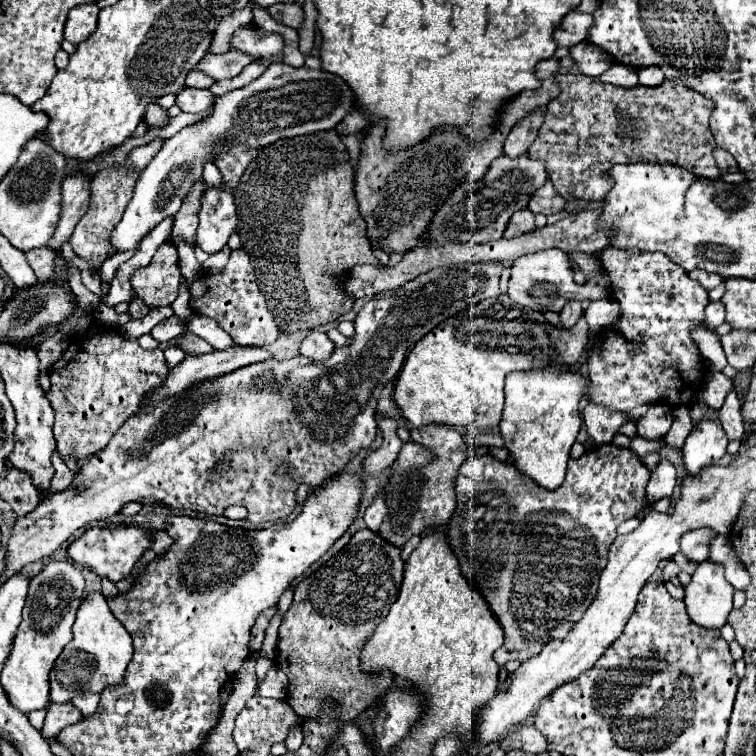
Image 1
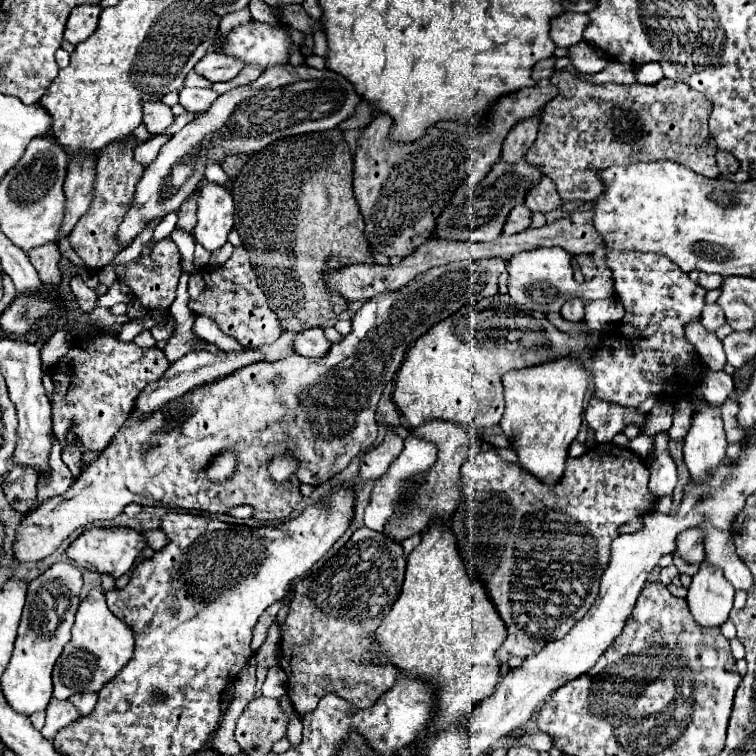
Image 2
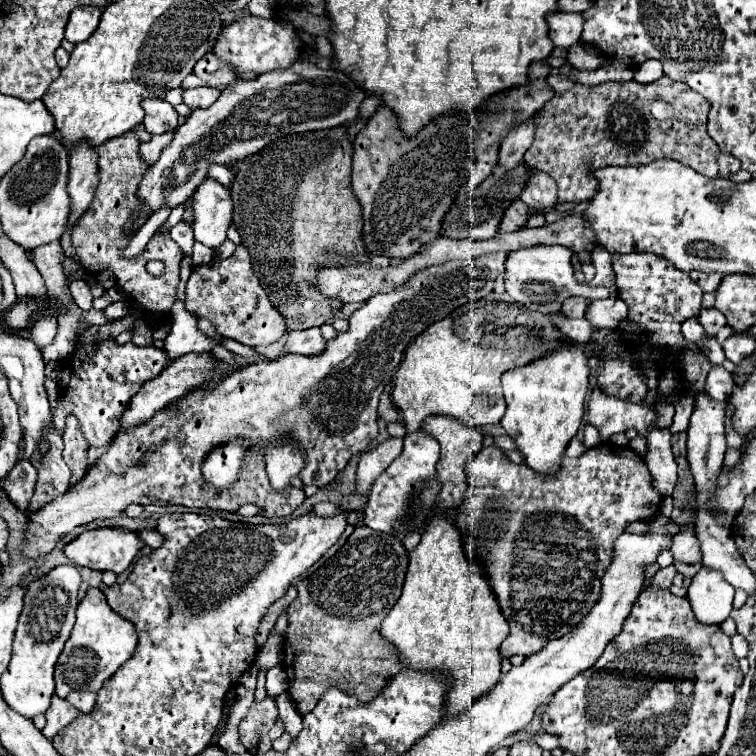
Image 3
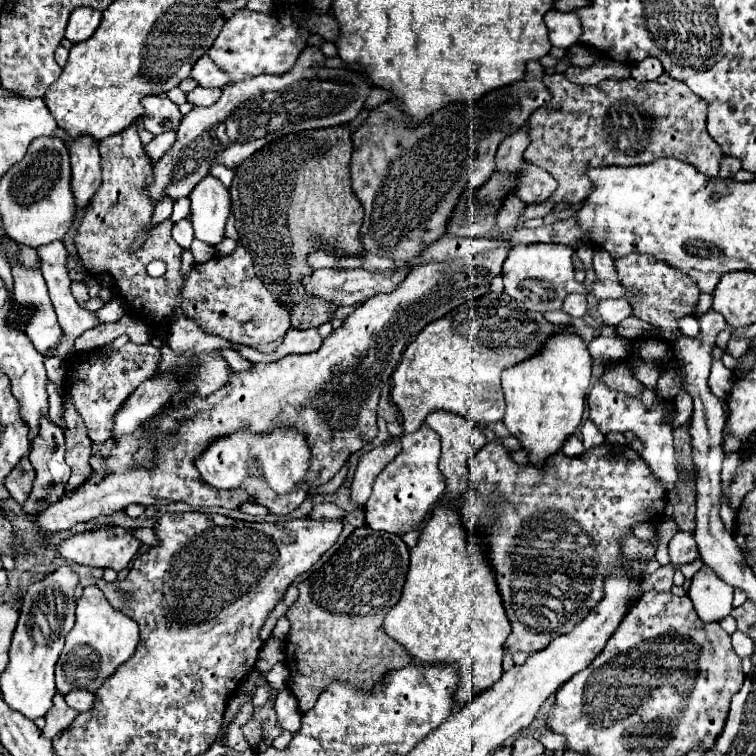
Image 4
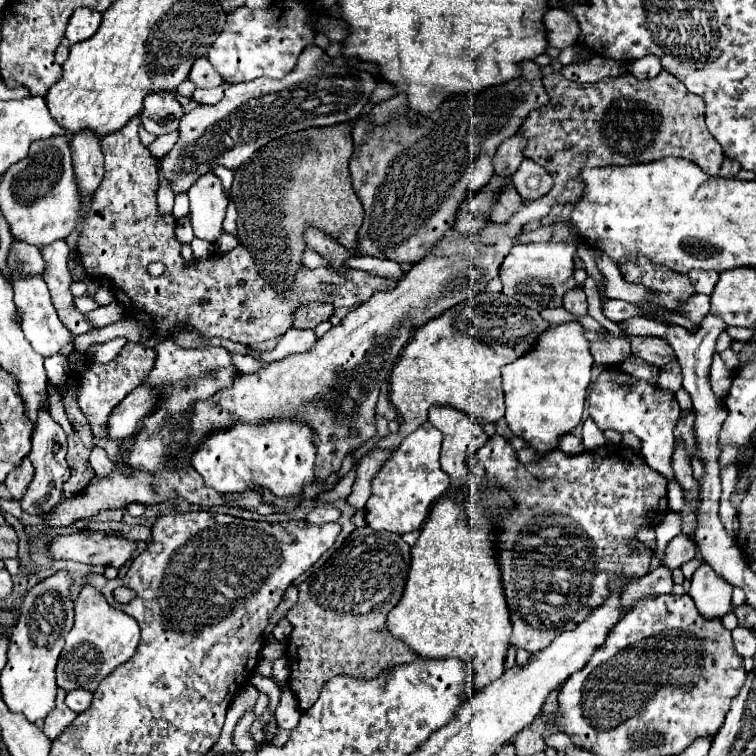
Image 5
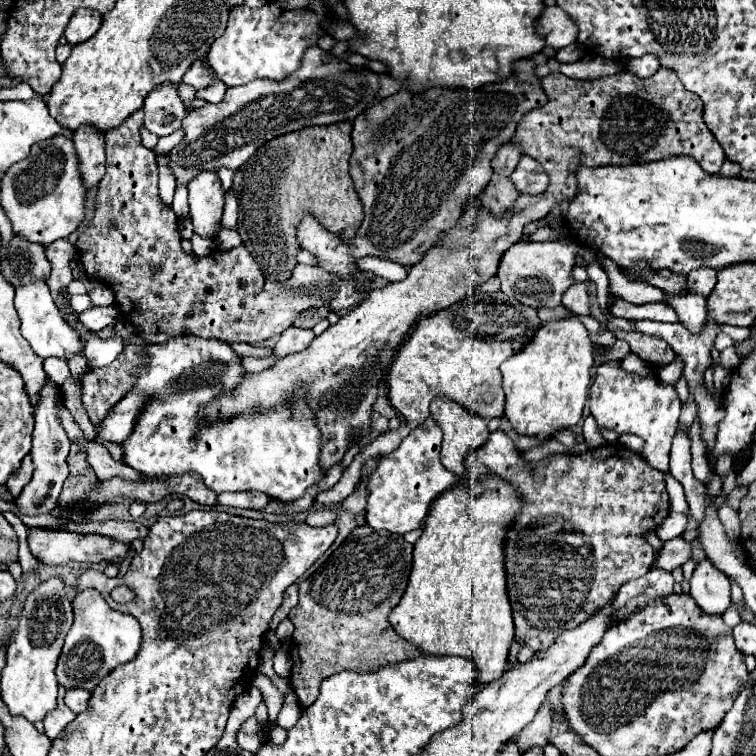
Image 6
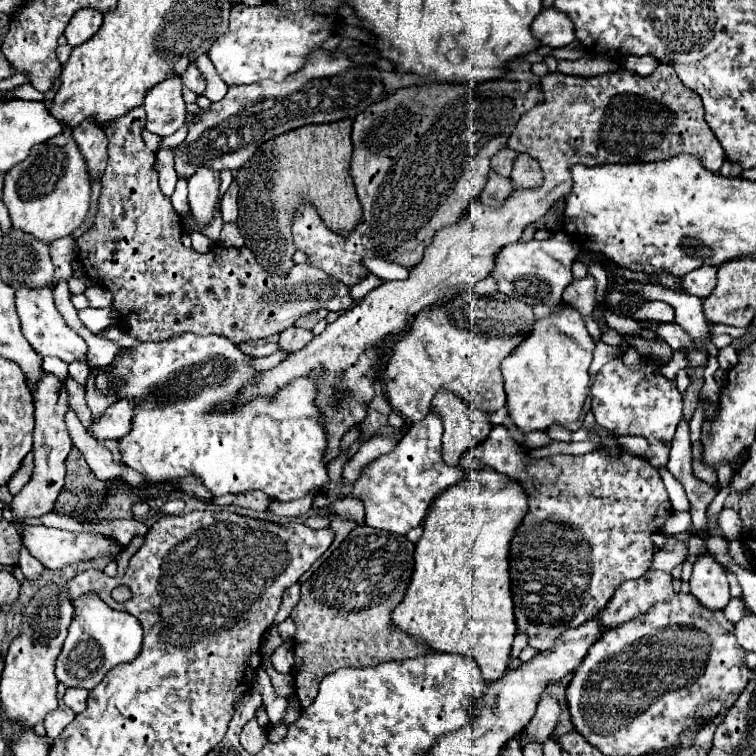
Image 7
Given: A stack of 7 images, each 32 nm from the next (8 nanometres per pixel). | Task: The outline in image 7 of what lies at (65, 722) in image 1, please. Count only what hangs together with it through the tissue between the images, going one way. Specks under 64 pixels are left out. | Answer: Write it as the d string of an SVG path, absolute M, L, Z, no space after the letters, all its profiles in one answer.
M58 684L58 700L60 700L60 706L44 718L46 736L48 736L50 740L58 738L58 736L62 734L62 730L64 730L64 728L74 720L74 716L76 716L76 714L74 714L74 712L72 712L64 702L62 702L64 690L66 690L66 686L64 686L64 684Z

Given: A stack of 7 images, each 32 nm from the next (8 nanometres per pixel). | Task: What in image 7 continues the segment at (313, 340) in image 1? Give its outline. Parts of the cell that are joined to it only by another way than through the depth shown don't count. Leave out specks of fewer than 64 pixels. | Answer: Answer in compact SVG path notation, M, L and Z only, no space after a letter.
M290 326L290 328L286 328L286 330L280 334L278 344L280 344L280 348L284 348L284 350L296 352L296 350L302 350L312 338L314 338L314 334L312 334L310 330L302 330L302 328Z

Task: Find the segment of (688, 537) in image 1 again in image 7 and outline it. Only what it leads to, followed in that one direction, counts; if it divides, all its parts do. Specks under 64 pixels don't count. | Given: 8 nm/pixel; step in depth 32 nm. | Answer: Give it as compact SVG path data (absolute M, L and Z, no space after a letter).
M670 540L662 550L656 550L656 552L654 552L650 570L670 572L676 564L684 562L686 554L688 554L688 548L686 548L684 542L674 542L674 540Z

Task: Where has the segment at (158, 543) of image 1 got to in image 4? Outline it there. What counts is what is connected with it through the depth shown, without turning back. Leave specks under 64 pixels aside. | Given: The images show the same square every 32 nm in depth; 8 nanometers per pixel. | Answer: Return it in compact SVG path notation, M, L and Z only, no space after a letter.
M124 528L124 530L128 530L128 534L132 534L134 538L138 538L140 542L144 542L148 546L156 546L158 544L152 528Z

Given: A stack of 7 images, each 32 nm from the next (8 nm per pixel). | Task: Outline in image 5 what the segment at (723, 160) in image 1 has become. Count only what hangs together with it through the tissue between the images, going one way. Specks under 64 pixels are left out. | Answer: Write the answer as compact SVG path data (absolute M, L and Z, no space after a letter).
M724 158L722 168L720 168L720 176L722 178L734 178L738 172L740 172L740 164L734 162L734 160L730 160L730 158Z

